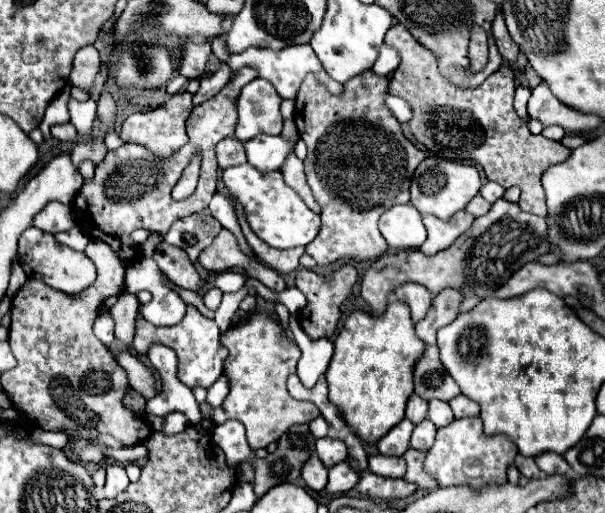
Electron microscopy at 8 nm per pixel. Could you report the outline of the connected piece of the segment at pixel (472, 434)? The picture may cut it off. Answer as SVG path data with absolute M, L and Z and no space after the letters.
M461 418L437 430L435 444L425 454L425 472L437 480L441 488L467 484L475 490L491 484L505 484L507 470L515 464L517 446L505 436L485 436L481 418Z

